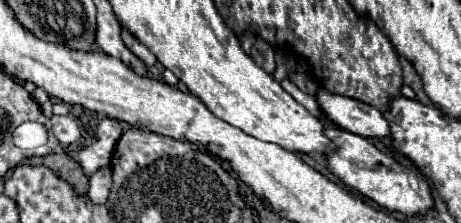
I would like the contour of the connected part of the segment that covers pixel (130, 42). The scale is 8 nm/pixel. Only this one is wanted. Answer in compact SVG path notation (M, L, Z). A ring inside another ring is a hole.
M123 30L121 32L121 36L123 36L123 42L125 42L125 46L139 58L139 60L143 60L147 66L153 66L155 62L157 62L157 58L149 52L149 48L147 46L143 46L135 36L131 36L127 30Z

